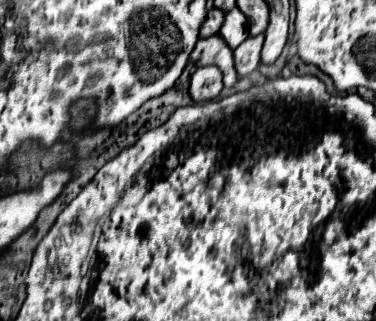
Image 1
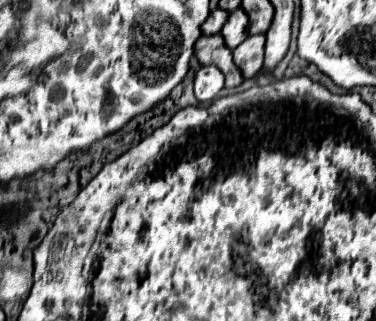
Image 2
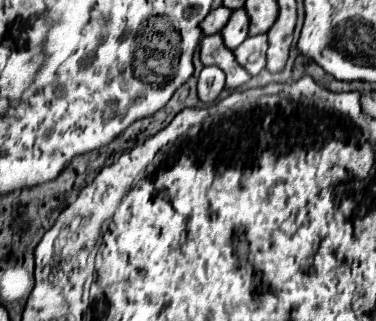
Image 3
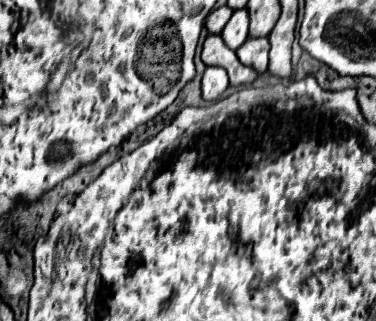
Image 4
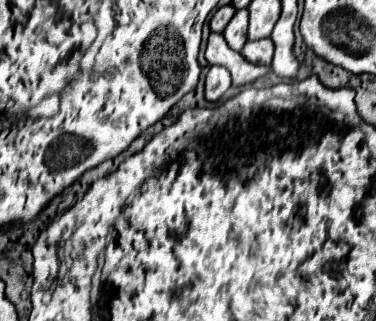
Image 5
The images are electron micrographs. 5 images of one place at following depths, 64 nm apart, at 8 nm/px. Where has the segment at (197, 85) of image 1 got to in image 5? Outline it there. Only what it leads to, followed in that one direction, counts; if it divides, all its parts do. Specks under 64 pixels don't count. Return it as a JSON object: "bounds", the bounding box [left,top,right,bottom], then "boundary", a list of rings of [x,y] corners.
{"bounds":[206,66,230,102],"boundary":[[[212,66],[206,76],[206,100],[218,102],[228,88],[230,88],[228,72],[220,66]]]}

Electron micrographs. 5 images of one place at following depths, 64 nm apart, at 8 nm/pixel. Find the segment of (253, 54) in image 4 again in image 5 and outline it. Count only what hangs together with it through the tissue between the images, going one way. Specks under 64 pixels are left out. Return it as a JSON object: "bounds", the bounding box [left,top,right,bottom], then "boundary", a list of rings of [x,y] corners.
{"bounds":[242,38,274,66],"boundary":[[[270,38],[248,42],[242,48],[242,54],[244,54],[244,58],[248,58],[254,64],[266,64],[268,66],[272,62],[272,56],[274,56],[274,44]]]}

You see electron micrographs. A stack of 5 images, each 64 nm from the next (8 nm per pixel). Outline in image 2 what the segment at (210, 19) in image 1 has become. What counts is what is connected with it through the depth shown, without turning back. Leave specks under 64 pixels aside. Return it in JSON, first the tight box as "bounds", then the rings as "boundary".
{"bounds":[202,8,228,36],"boundary":[[[222,8],[214,10],[214,12],[208,16],[208,20],[202,24],[202,34],[206,34],[206,36],[218,34],[218,32],[222,30],[222,26],[224,26],[226,20],[228,20],[228,12],[226,12],[226,10],[222,10]]]}

